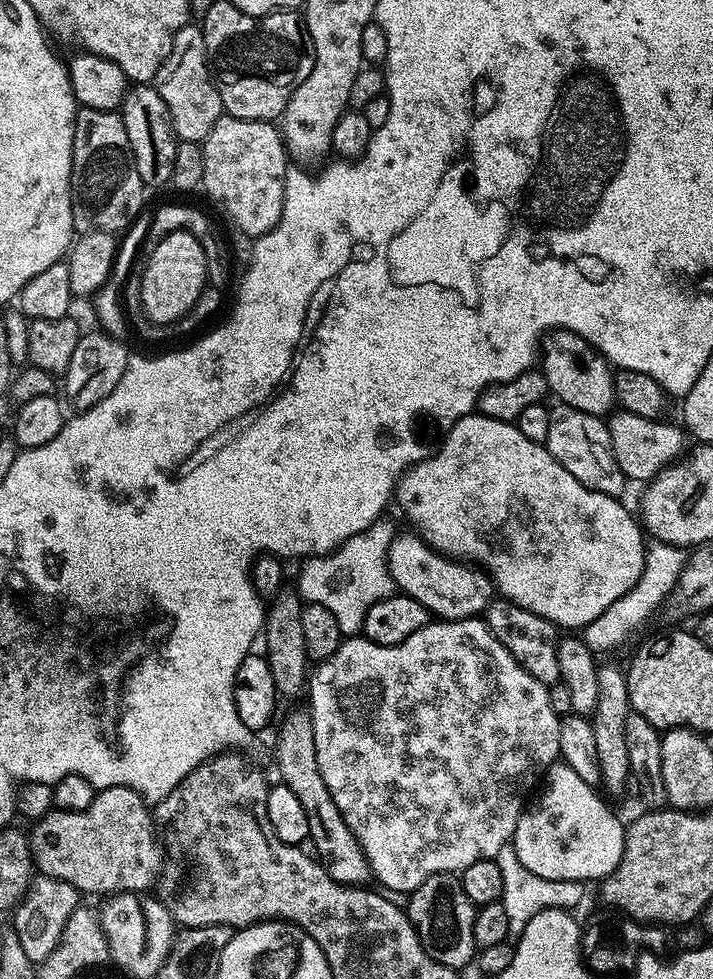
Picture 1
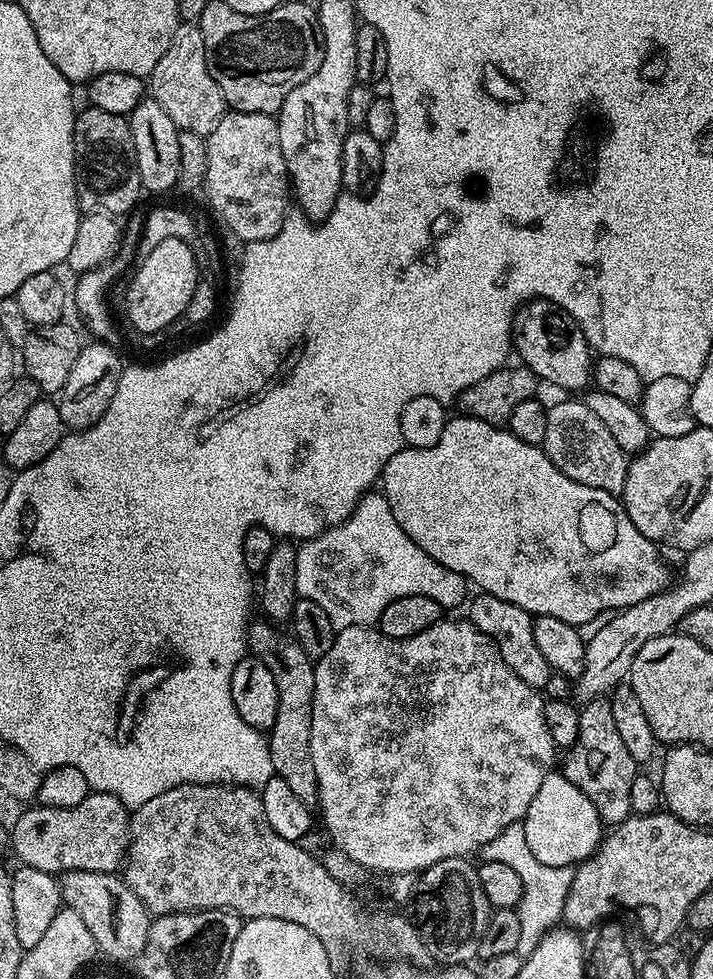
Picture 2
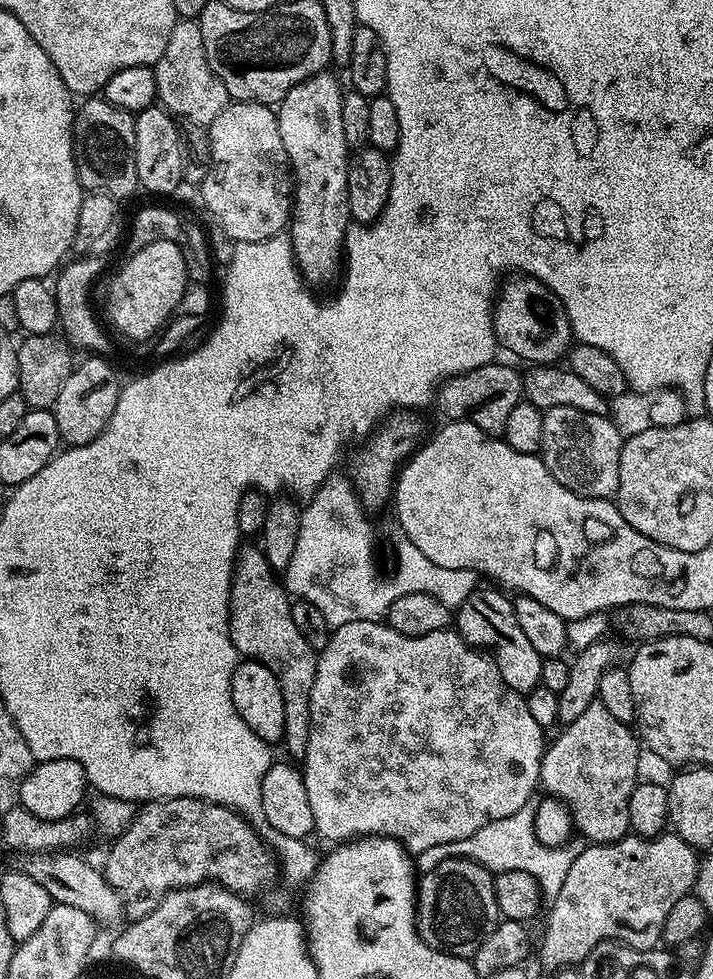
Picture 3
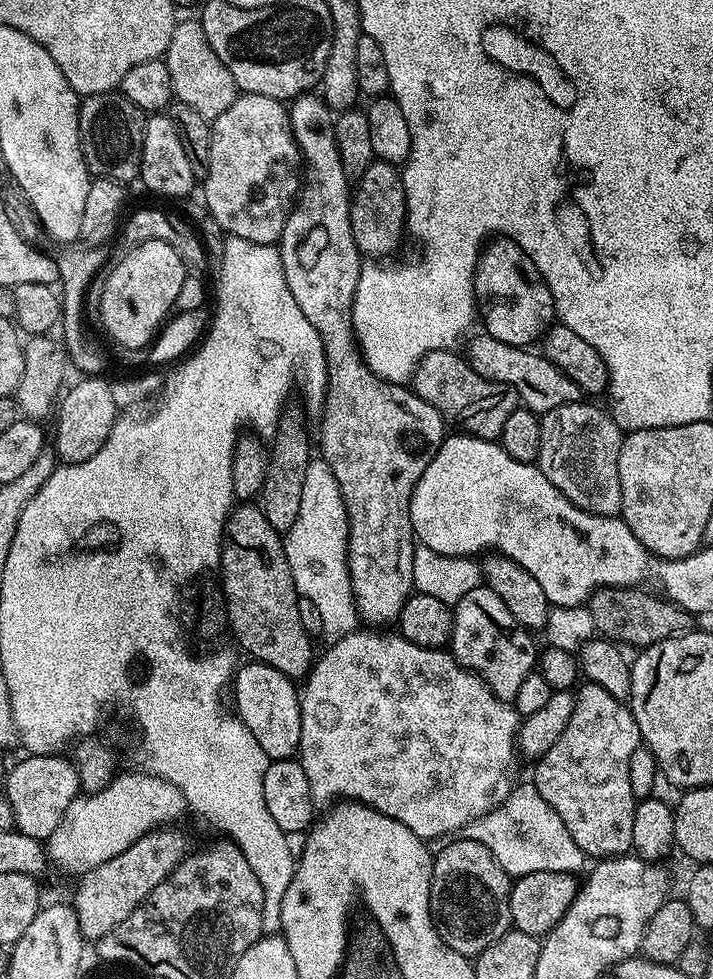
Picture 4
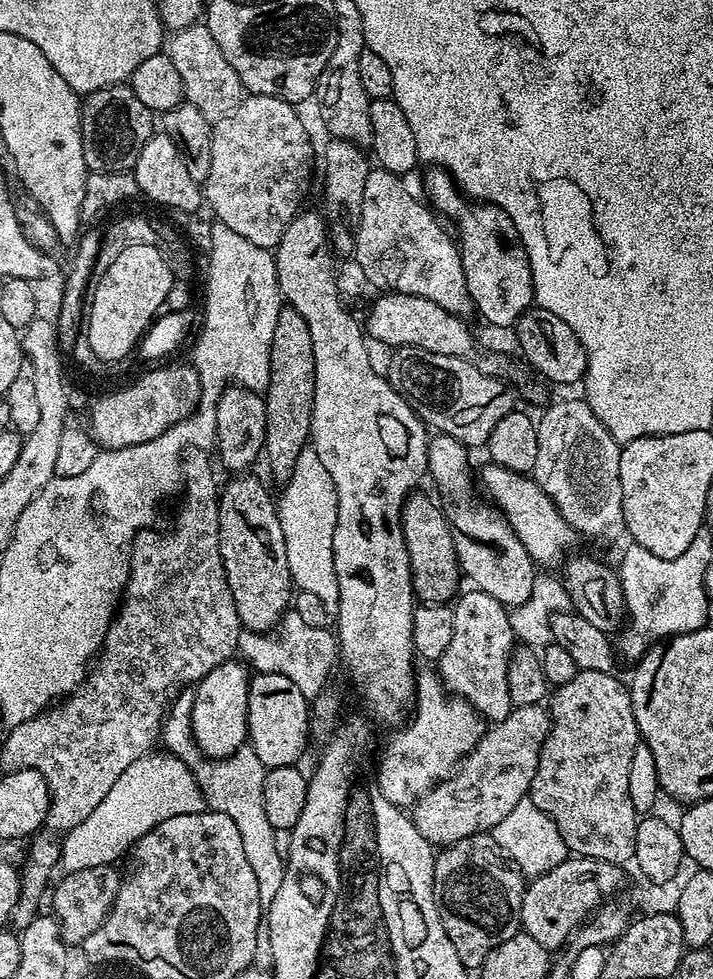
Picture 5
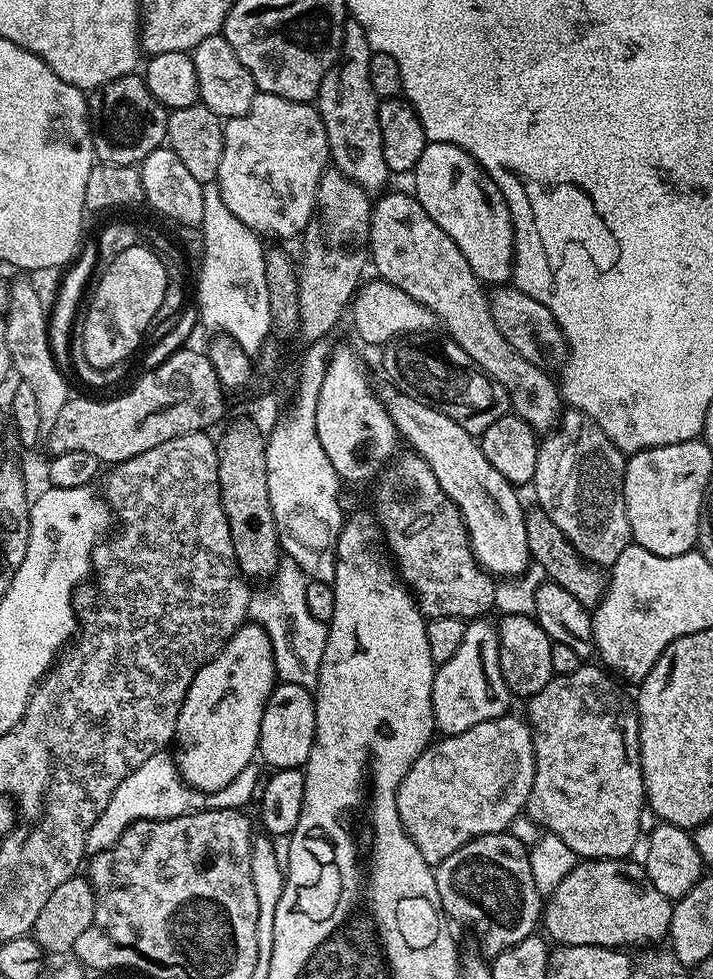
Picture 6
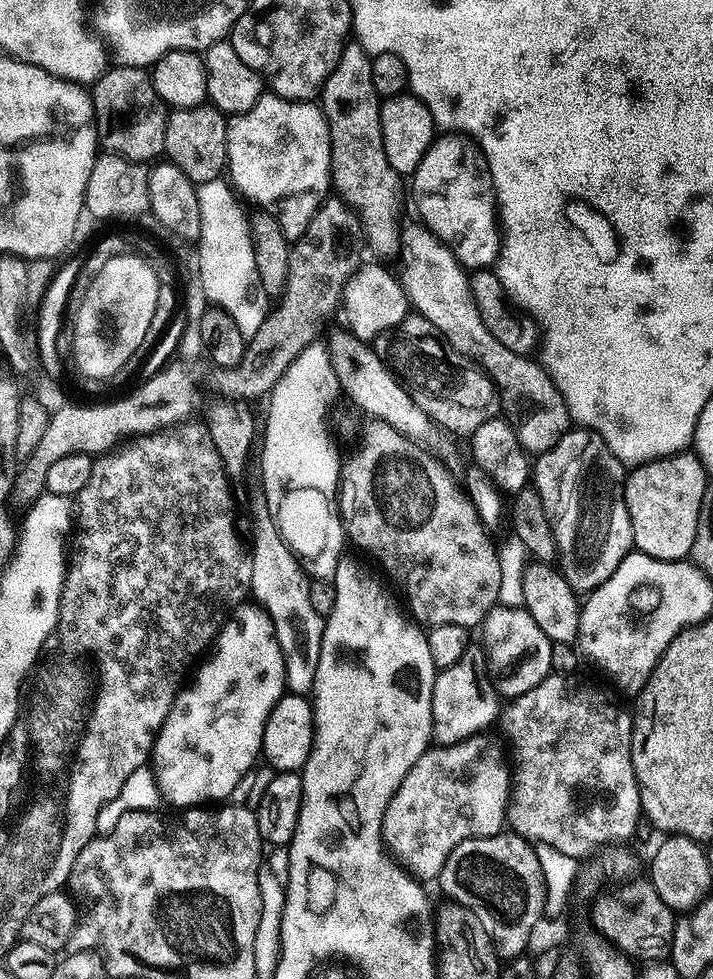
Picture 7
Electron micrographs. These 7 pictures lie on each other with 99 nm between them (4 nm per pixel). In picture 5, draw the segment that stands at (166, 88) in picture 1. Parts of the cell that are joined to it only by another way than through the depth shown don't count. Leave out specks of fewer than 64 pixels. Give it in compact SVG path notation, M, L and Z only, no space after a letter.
M197 22L186 26L181 32L172 32L166 44L166 54L182 77L185 101L198 106L198 110L202 110L208 120L221 120L239 106L246 92L244 83L240 81L238 74L234 74L234 66L226 62L218 42L214 42L214 34L210 34L207 23Z

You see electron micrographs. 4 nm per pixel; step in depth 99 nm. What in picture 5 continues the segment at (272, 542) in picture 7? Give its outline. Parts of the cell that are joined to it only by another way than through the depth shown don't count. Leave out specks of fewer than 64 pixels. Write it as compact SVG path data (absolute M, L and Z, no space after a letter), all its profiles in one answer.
M289 610L271 634L241 635L238 652L256 672L283 674L290 678L290 682L294 682L294 686L298 686L298 690L302 690L304 697L311 702L325 691L328 675L335 664L337 667L338 636L331 627L306 626L296 611Z

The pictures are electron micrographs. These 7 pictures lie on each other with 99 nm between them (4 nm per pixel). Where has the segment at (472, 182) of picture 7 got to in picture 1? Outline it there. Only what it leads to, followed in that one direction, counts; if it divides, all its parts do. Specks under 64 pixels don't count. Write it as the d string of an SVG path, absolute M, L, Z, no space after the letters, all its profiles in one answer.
M565 328L555 329L543 337L542 355L538 360L548 391L561 404L582 410L591 416L607 417L617 403L613 369L592 345Z

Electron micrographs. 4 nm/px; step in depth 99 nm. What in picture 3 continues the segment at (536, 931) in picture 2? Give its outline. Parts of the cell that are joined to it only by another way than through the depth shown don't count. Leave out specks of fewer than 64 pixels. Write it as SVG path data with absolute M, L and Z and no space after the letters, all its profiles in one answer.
M529 802L506 818L492 820L466 839L430 846L429 849L418 852L414 858L414 866L421 875L424 875L446 860L462 857L475 861L493 874L506 870L524 870L538 882L541 895L551 900L558 896L558 891L562 890L563 881L577 857L579 847L572 842L559 848L546 847L537 836L535 818L536 807Z

